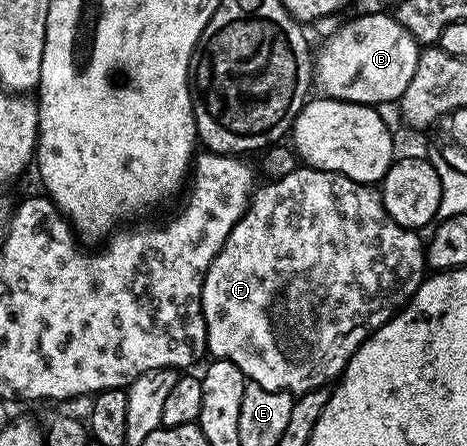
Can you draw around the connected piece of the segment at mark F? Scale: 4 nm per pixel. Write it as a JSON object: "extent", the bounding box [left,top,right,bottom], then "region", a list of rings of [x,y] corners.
{"extent":[202,167,427,395],"region":[[[300,167],[292,171],[292,175],[284,175],[284,179],[279,181],[266,181],[263,186],[263,189],[262,186],[255,188],[246,213],[232,227],[224,247],[220,247],[216,259],[212,259],[204,275],[202,314],[206,324],[206,348],[211,358],[236,363],[236,367],[240,367],[240,371],[246,376],[247,382],[268,391],[301,395],[329,386],[341,377],[350,357],[365,343],[367,336],[375,333],[409,301],[427,276],[426,250],[423,238],[418,238],[421,236],[415,230],[404,229],[390,218],[388,211],[382,206],[381,196],[369,184],[354,182],[332,171]]]}

